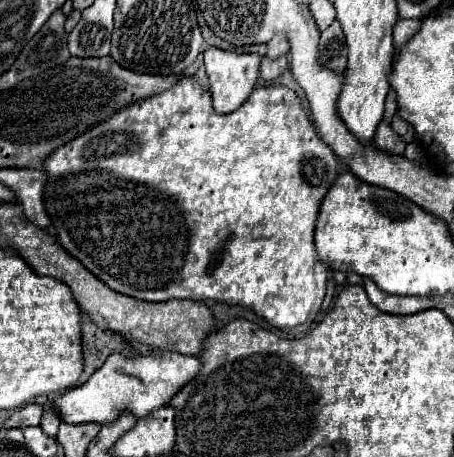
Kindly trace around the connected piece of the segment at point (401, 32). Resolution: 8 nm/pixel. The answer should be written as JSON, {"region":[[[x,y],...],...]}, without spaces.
{"region":[[[398,18],[396,20],[396,26],[394,26],[394,46],[396,46],[396,52],[402,48],[402,44],[412,38],[418,28],[420,28],[422,20],[404,20],[404,18]]]}

